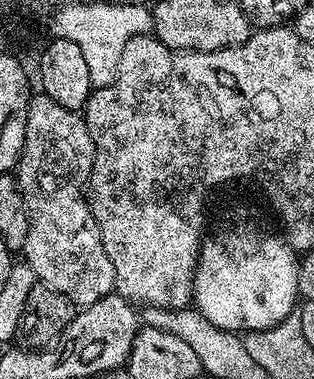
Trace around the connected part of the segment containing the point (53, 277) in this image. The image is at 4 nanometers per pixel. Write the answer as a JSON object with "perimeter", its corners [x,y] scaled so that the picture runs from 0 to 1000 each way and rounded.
{"perimeter":[[[134,248],[102,251],[92,290],[80,311],[80,385],[54,435],[61,496],[86,536],[92,565],[92,628],[80,628],[70,683],[99,704],[115,741],[223,786],[242,807],[274,807],[366,770],[366,715],[347,670],[322,639],[322,607],[277,541],[277,520],[226,485],[201,485],[162,507],[162,475],[274,478],[296,438],[296,364],[283,354],[277,319],[252,296],[226,296],[207,280],[169,269],[169,259]]]}

